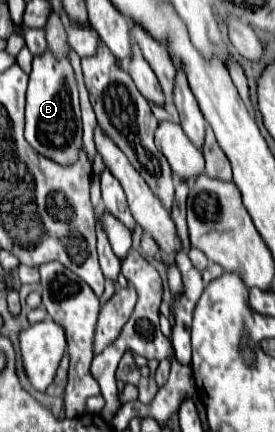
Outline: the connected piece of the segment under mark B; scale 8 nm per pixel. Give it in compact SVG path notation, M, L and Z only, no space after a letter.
M50 51L32 61L32 73L26 93L26 141L46 159L54 159L54 163L76 163L82 151L82 117L80 117L80 101L78 101L78 85L74 77L74 69L68 59L58 61Z

